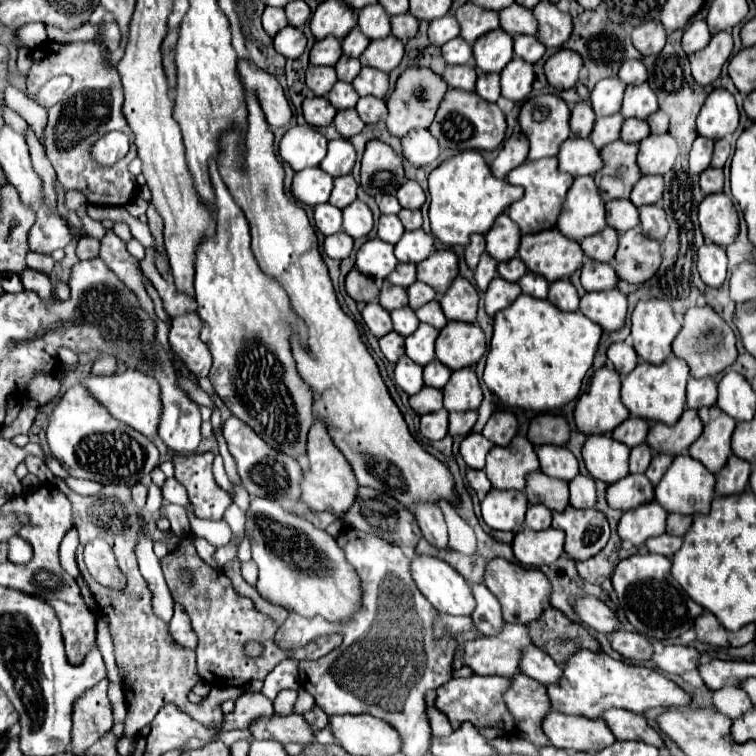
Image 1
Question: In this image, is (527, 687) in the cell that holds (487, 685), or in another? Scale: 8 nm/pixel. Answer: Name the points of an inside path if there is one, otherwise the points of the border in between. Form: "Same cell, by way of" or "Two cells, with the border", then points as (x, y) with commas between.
Two cells, with the border (512, 678), (511, 687), (505, 692), (504, 699), (506, 705), (508, 706), (509, 712), (513, 715), (514, 721), (516, 722), (516, 732)

